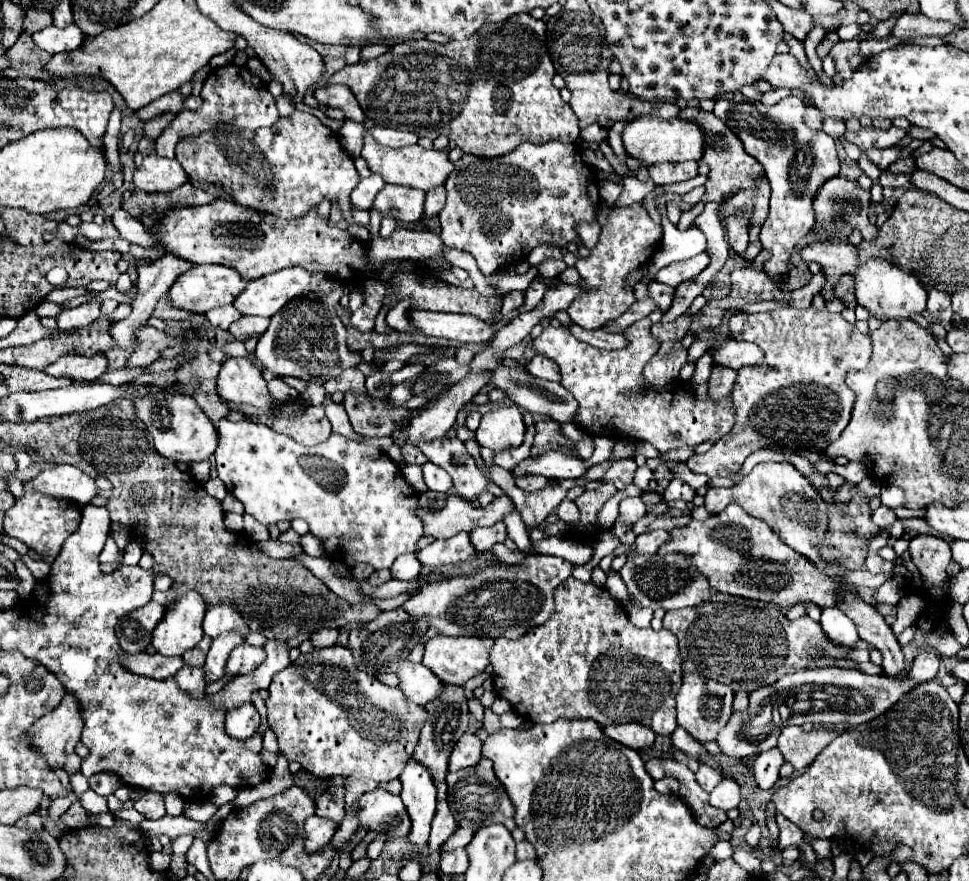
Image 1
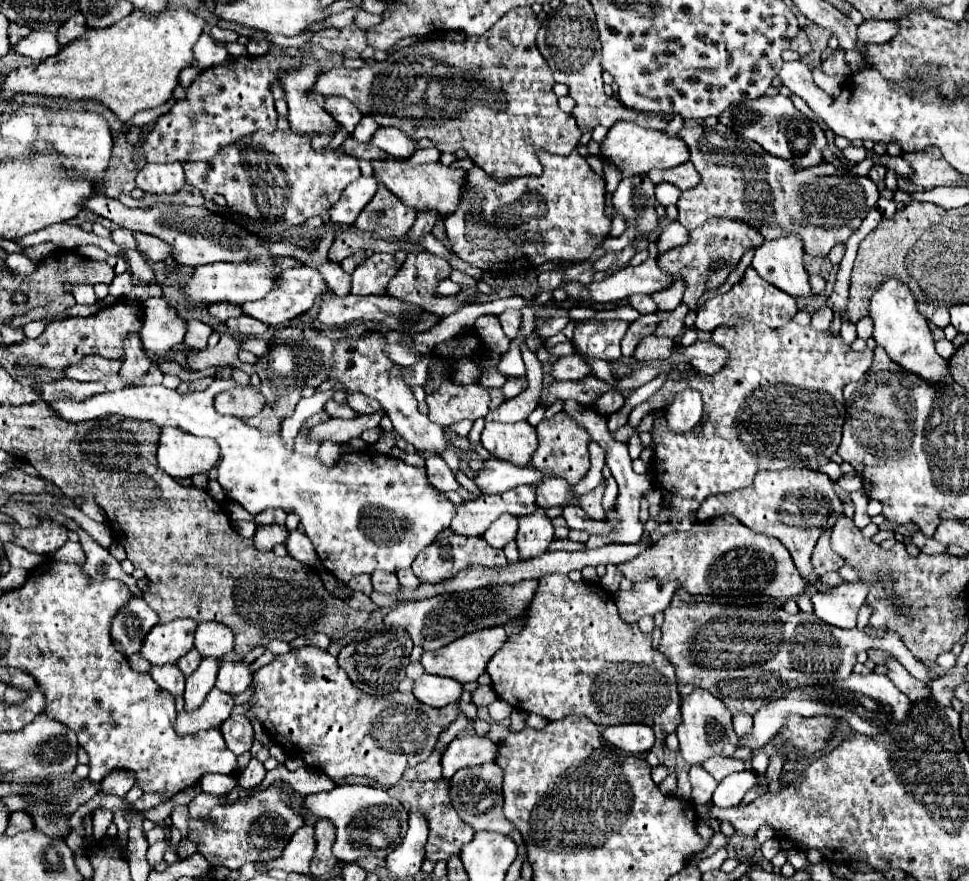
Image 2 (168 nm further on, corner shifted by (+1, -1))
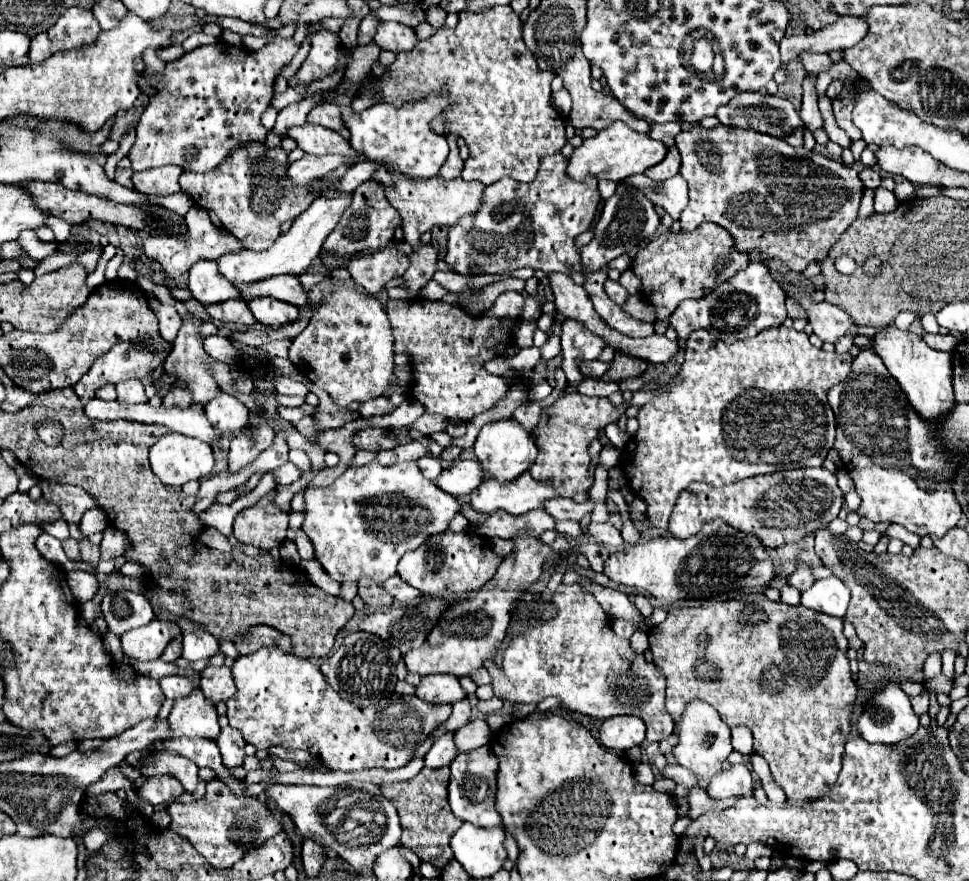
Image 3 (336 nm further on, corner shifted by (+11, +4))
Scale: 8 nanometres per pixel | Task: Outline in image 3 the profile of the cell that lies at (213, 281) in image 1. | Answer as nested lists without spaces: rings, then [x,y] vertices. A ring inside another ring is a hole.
[[[352,194],[340,196],[340,198],[324,198],[324,196],[316,196],[316,200],[310,204],[310,208],[306,212],[302,212],[292,228],[278,236],[278,240],[274,242],[274,246],[270,250],[264,252],[252,252],[252,250],[240,250],[238,254],[228,254],[218,258],[218,268],[220,274],[226,276],[232,284],[240,284],[240,282],[258,282],[270,276],[278,276],[278,274],[292,274],[292,276],[300,276],[306,272],[306,268],[310,266],[310,262],[320,256],[320,248],[326,240],[326,236],[334,230],[334,226],[338,224],[342,212],[348,208],[352,200]]]

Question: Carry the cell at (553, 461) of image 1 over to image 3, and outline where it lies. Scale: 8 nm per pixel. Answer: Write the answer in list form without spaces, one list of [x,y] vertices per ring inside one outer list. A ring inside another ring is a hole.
[[[454,460],[444,466],[442,476],[438,476],[434,484],[452,496],[464,496],[478,488],[482,480],[484,472],[478,460]]]

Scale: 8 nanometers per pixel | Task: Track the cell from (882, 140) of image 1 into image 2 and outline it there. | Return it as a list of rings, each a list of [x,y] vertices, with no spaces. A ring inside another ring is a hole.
[[[850,145],[850,147],[842,149],[844,159],[854,161],[854,163],[860,163],[862,159],[866,159],[866,153],[868,153],[868,149],[866,149],[866,147],[854,147],[854,145]]]

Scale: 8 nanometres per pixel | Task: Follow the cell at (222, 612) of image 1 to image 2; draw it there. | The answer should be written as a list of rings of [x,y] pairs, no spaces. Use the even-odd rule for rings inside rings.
[[[216,621],[200,623],[196,629],[194,647],[202,657],[224,657],[234,649],[234,633]]]

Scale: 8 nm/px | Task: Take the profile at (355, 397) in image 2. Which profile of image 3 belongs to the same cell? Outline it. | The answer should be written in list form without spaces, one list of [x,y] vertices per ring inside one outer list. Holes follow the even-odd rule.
[[[378,398],[378,400],[368,400],[360,406],[360,414],[364,418],[372,418],[372,416],[384,416],[390,414],[394,410],[394,404],[390,402],[390,398]]]

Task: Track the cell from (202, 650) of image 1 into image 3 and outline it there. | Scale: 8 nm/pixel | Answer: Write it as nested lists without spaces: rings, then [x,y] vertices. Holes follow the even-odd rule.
[[[176,636],[168,646],[166,646],[166,650],[162,652],[162,660],[164,662],[174,662],[176,658],[180,658],[180,654],[182,654],[182,636]]]

